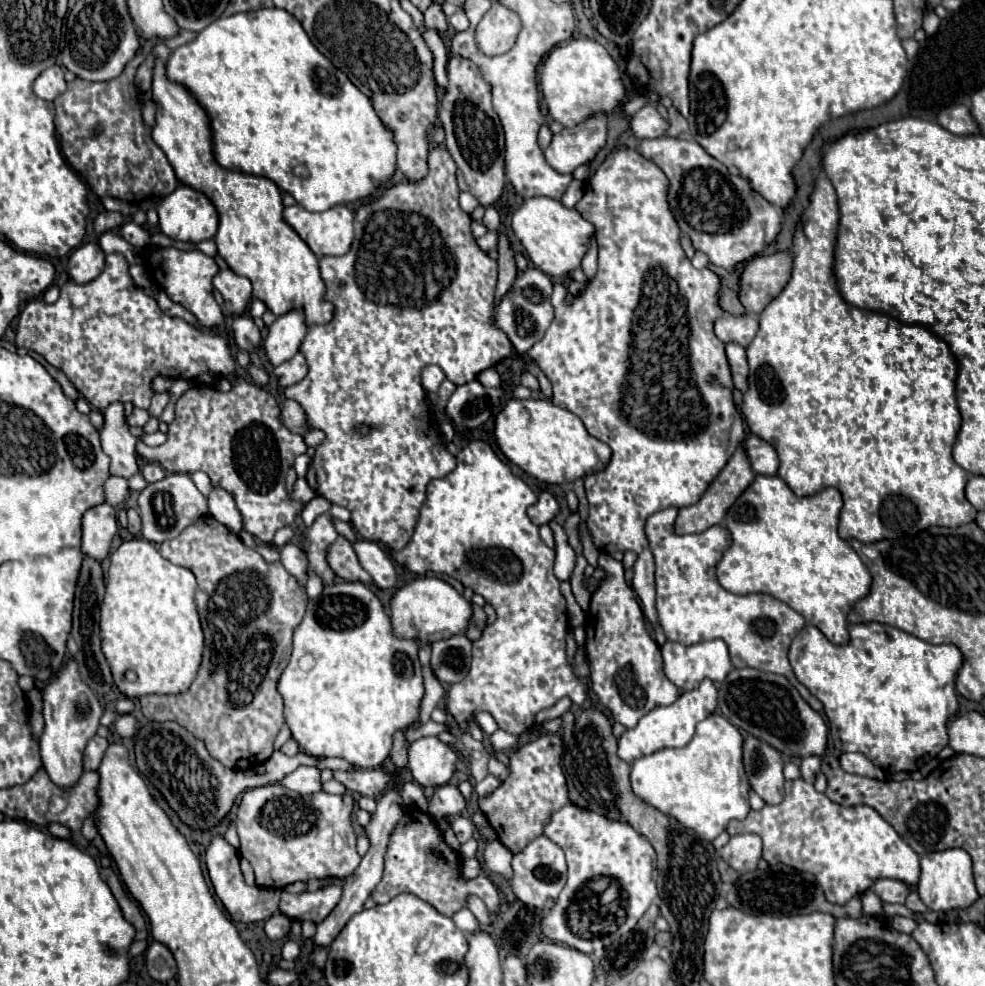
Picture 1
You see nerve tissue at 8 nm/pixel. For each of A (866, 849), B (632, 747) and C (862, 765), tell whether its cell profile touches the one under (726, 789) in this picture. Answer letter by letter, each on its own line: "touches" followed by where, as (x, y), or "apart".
A: touches (737, 819)
B: touches (675, 747)
C: apart

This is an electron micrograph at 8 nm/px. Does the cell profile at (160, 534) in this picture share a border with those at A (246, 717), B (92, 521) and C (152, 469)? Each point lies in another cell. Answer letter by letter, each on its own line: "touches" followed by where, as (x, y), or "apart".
A: touches (184, 528)
B: apart
C: touches (159, 479)

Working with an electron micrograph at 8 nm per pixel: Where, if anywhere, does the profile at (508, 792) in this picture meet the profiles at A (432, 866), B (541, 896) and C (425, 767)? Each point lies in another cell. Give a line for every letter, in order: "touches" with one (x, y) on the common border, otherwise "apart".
A: apart
B: touches (528, 843)
C: apart

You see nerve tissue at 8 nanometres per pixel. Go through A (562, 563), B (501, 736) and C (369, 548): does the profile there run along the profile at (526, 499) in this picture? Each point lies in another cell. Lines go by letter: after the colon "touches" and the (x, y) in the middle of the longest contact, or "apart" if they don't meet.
A: touches (553, 566)
B: touches (510, 733)
C: touches (391, 558)

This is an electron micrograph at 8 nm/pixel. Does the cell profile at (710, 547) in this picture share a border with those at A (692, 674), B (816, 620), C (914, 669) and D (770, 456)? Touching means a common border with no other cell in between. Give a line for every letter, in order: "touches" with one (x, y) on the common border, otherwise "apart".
A: touches (707, 640)
B: touches (751, 593)
C: touches (796, 676)
D: apart

